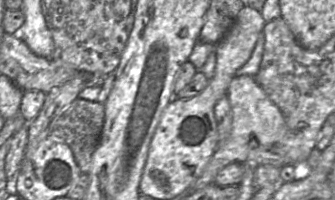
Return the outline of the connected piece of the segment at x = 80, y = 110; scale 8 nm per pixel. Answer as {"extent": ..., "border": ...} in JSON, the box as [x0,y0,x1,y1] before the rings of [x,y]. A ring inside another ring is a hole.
{"extent":[49,97,104,174],"border":[[[77,97],[65,107],[49,127],[49,135],[61,139],[72,151],[81,173],[87,174],[91,157],[99,144],[104,105]]]}

